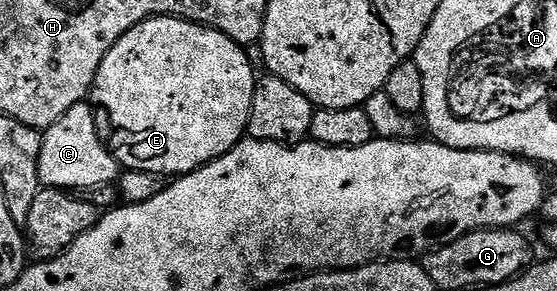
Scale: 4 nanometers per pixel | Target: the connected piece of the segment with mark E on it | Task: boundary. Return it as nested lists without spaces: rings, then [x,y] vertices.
[[[164,16],[161,18],[150,18],[141,24],[137,24],[101,60],[101,68],[97,68],[97,76],[91,85],[89,95],[90,101],[94,103],[100,111],[107,113],[107,118],[111,121],[111,126],[115,131],[109,134],[109,149],[119,162],[123,170],[136,170],[137,172],[149,172],[156,176],[171,174],[170,176],[182,176],[192,174],[194,170],[200,170],[210,162],[215,162],[221,156],[225,156],[239,142],[244,141],[247,134],[247,125],[251,115],[251,105],[253,104],[253,92],[257,81],[257,73],[251,67],[251,62],[247,59],[248,51],[239,46],[229,36],[225,36],[219,30],[213,30],[209,26],[200,26],[197,22],[187,22],[184,18],[172,18]]]

